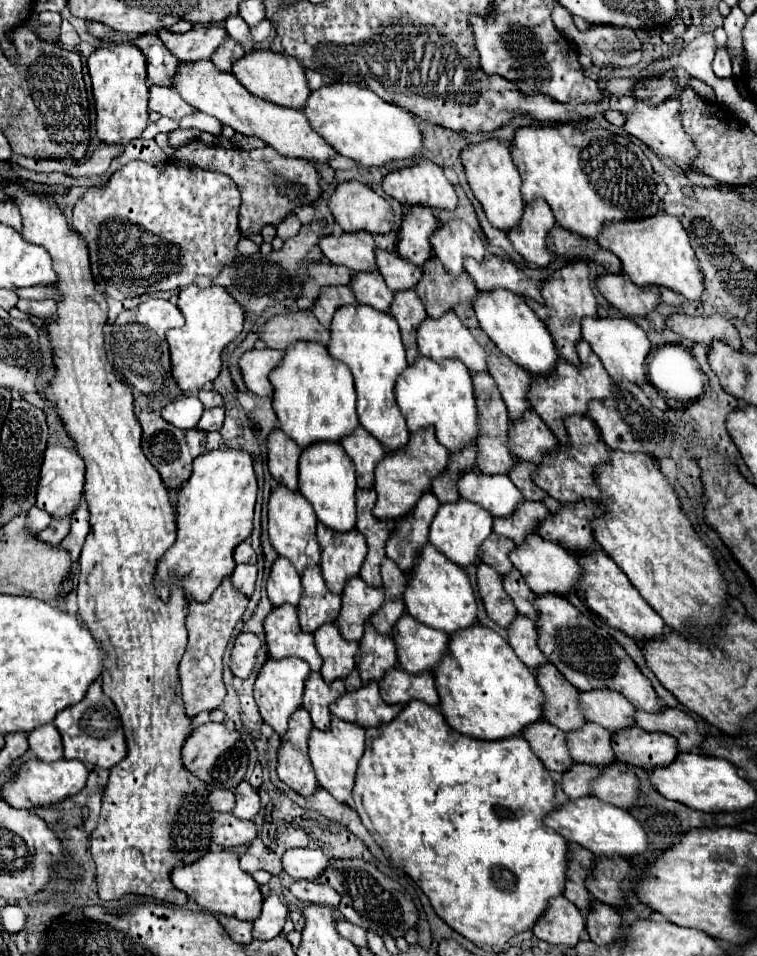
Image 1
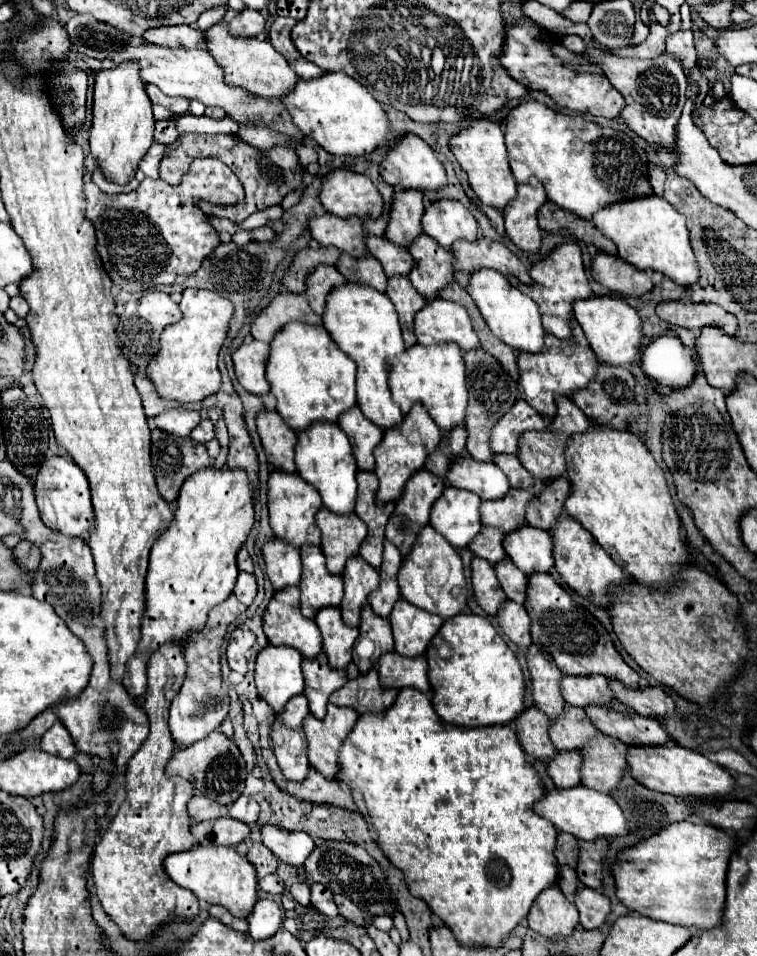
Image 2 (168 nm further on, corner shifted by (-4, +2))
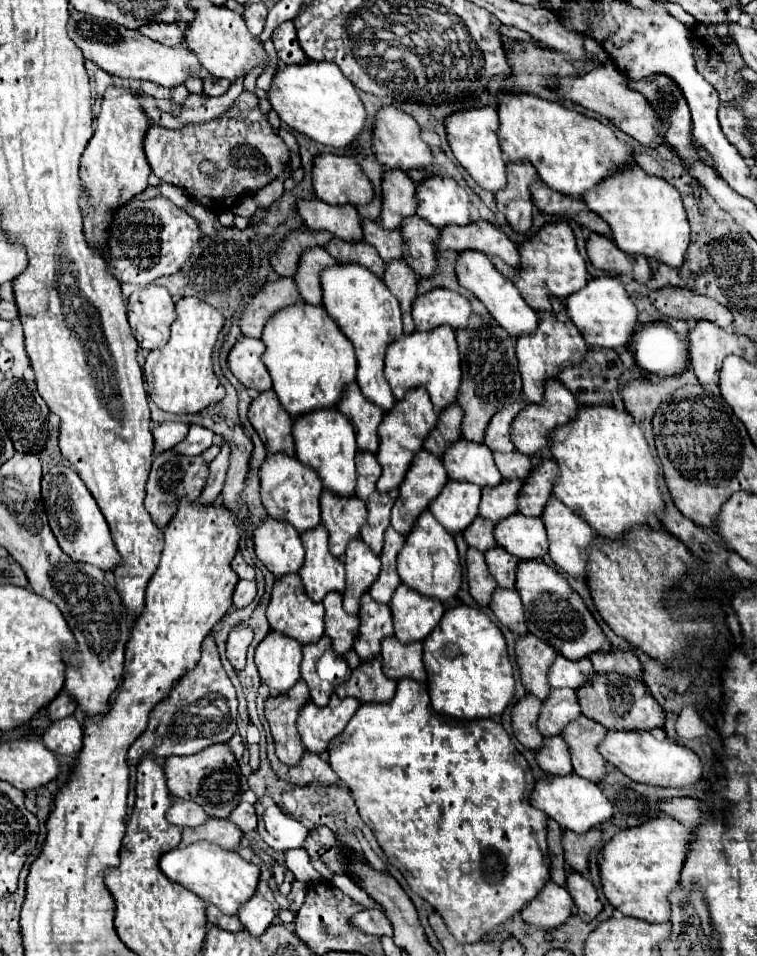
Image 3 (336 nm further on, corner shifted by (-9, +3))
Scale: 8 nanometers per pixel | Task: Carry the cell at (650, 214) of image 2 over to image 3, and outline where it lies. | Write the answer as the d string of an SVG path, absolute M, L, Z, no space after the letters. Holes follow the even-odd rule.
M634 165L634 169L618 171L598 183L584 195L584 203L610 225L614 243L620 251L628 255L652 257L672 269L680 269L680 265L684 265L690 243L690 225L680 193L668 181L648 175L644 169Z

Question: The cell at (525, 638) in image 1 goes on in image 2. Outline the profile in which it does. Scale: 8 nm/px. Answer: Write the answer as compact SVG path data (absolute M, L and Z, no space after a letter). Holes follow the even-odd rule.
M505 600L499 610L497 610L497 622L503 628L503 632L509 636L511 642L517 646L531 646L531 636L529 636L529 614L523 604Z

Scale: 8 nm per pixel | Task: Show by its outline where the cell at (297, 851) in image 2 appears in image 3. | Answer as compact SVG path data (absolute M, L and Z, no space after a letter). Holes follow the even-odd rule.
M264 797L254 803L256 813L258 813L258 835L274 849L274 851L290 851L290 849L300 849L304 847L304 841L308 837L308 829L282 813L278 805Z

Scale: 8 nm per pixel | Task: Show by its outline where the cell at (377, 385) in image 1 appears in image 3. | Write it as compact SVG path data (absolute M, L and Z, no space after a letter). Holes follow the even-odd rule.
M336 265L332 269L324 269L322 285L324 285L324 301L322 301L324 309L354 345L358 359L356 383L362 395L380 409L390 411L396 399L384 377L384 357L388 345L402 337L400 303L384 285L384 281L372 277L372 273L368 273L368 269L364 269L362 265Z

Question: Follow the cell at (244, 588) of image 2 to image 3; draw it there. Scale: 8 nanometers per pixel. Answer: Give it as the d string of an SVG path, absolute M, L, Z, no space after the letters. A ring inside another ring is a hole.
M238 581L234 589L234 605L236 607L246 607L254 601L256 597L256 581Z

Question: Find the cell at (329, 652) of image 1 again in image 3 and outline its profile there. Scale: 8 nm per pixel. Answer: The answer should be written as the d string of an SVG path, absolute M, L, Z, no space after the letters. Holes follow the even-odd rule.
M328 593L322 603L326 609L326 635L332 639L332 649L338 655L344 655L354 645L360 621L356 615L348 615L342 609L340 593Z

